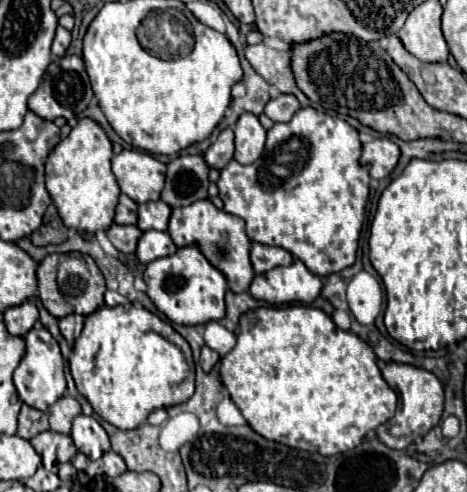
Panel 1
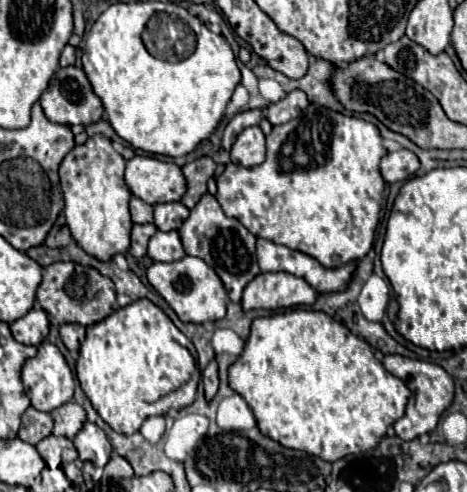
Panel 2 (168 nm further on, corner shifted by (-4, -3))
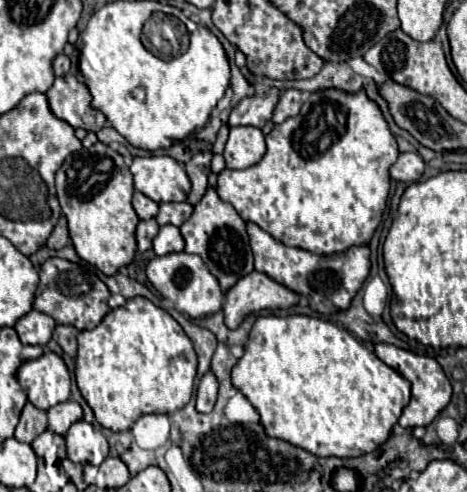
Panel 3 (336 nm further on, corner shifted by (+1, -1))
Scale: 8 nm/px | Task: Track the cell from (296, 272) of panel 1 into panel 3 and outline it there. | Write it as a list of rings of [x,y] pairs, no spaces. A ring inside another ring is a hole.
[[[249,272],[225,292],[225,326],[235,330],[245,316],[261,310],[285,310],[299,302],[299,296],[263,272]]]

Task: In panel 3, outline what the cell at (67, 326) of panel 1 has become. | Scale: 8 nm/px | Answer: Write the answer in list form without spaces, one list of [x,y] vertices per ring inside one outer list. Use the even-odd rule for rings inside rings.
[[[57,326],[53,332],[53,340],[63,348],[65,354],[69,354],[71,358],[77,354],[77,328],[73,326]]]

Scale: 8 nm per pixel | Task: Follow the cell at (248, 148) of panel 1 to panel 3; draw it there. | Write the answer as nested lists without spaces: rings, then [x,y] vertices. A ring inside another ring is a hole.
[[[235,126],[229,132],[223,156],[227,168],[243,170],[257,164],[265,154],[265,136],[259,128],[253,126]]]

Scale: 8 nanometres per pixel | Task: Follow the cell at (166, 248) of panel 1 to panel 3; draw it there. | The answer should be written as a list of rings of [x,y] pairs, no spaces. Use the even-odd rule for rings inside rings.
[[[163,226],[153,240],[153,250],[157,256],[165,256],[171,252],[183,252],[185,240],[177,226]]]

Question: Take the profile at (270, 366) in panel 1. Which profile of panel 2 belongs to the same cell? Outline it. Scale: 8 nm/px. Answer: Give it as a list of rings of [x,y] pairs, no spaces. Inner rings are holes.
[[[288,310],[288,312],[274,314],[274,316],[254,318],[252,326],[250,326],[250,336],[244,344],[244,352],[230,366],[228,380],[230,380],[230,388],[236,390],[246,400],[246,404],[252,408],[262,434],[274,438],[276,442],[280,442],[286,448],[310,452],[310,454],[314,454],[314,456],[318,456],[326,462],[336,462],[336,460],[344,458],[346,454],[358,454],[358,452],[366,452],[366,450],[374,448],[378,444],[378,440],[386,434],[388,426],[392,426],[398,418],[404,416],[404,408],[406,408],[406,402],[408,402],[408,396],[410,396],[408,386],[400,378],[386,372],[386,368],[382,366],[380,360],[376,360],[376,356],[374,356],[374,352],[372,352],[372,348],[366,340],[360,340],[358,336],[354,336],[344,324],[340,324],[332,316],[328,316],[324,312],[314,312],[314,310]]]

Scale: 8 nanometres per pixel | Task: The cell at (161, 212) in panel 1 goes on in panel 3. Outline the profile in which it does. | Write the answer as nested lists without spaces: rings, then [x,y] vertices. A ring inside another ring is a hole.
[[[163,202],[159,206],[159,214],[157,214],[157,222],[159,226],[165,224],[173,224],[173,226],[181,226],[189,216],[193,214],[193,206],[189,202]]]

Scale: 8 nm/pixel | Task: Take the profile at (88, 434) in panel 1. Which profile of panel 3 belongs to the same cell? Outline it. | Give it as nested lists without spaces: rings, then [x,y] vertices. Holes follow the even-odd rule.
[[[79,420],[67,432],[67,456],[77,464],[99,466],[109,454],[105,436],[89,422]]]

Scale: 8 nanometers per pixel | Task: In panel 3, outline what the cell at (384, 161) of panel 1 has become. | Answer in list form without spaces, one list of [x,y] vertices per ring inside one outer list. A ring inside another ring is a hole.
[[[407,152],[407,154],[399,154],[397,162],[391,166],[391,178],[401,182],[417,182],[423,170],[425,170],[425,162],[421,160],[421,156],[415,152]]]

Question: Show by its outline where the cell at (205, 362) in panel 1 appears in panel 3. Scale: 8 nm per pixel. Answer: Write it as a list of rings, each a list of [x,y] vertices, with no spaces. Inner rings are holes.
[[[207,372],[197,388],[197,410],[203,414],[211,412],[215,400],[217,400],[217,378],[213,378],[213,374]]]

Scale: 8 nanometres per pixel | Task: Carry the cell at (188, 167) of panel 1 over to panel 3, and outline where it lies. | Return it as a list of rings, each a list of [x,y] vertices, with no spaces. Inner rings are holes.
[[[199,152],[197,156],[193,156],[185,164],[187,174],[191,178],[191,184],[193,184],[193,190],[187,198],[187,202],[193,204],[193,206],[203,198],[203,194],[207,190],[207,178],[209,178],[209,172],[211,172],[211,158],[213,158],[211,152]]]

